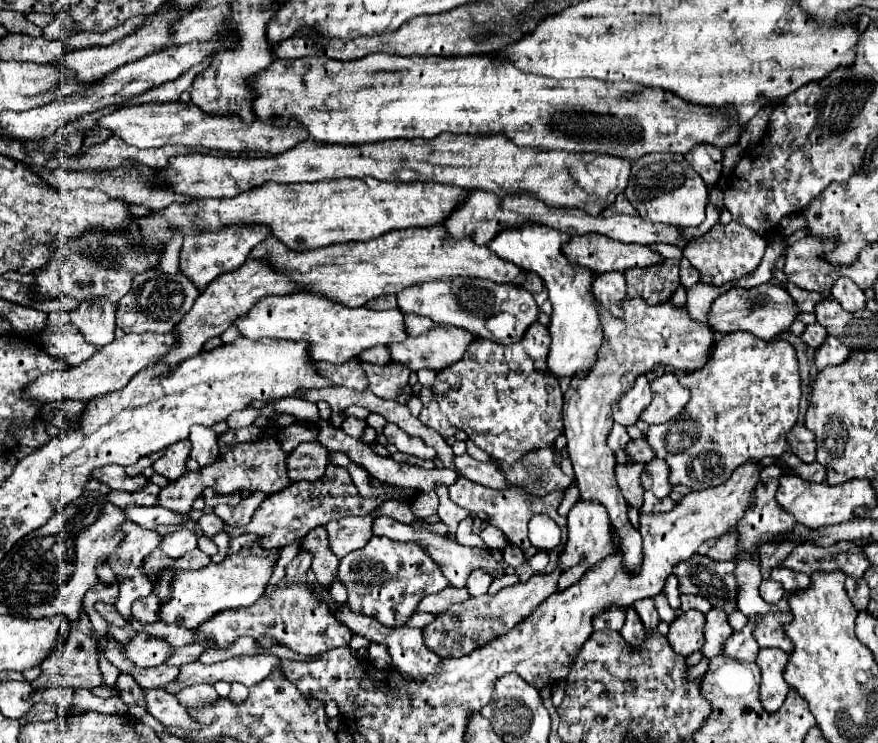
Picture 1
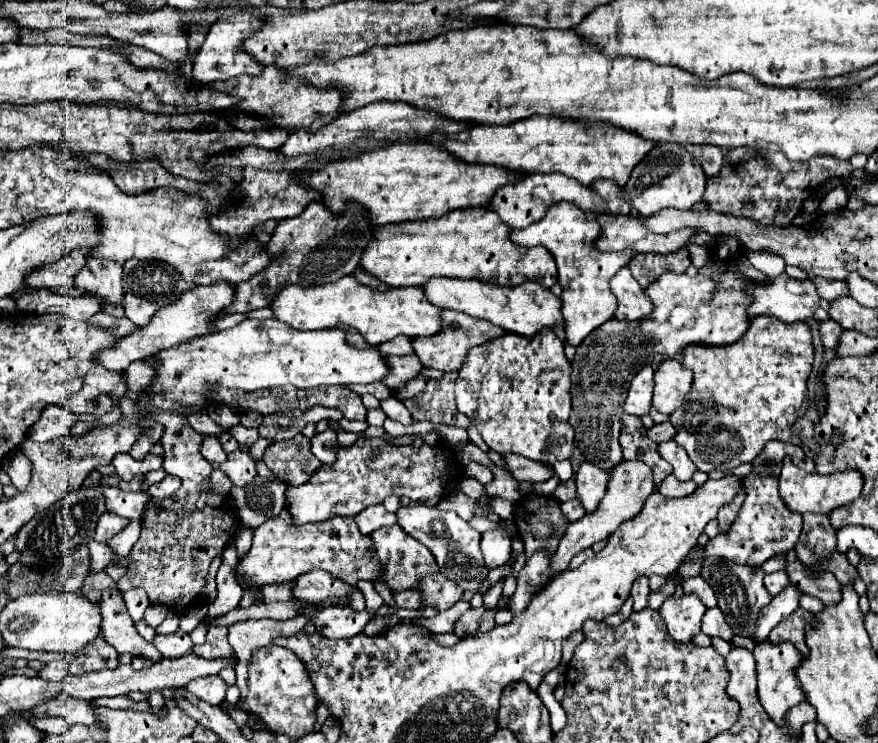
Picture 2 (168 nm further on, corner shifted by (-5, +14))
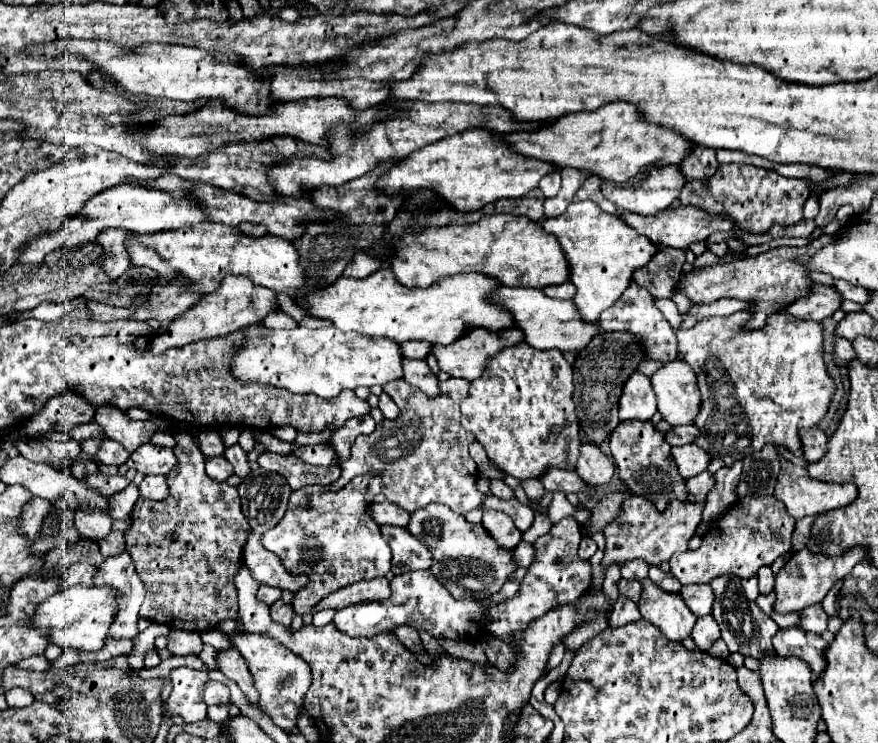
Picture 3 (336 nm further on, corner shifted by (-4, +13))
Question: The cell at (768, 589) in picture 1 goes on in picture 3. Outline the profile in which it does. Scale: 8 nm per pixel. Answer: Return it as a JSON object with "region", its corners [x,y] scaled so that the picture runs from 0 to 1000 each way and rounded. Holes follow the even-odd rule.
{"region":[[[868,762],[868,767],[863,767],[863,794],[866,799],[877,799],[882,794],[882,773],[877,767],[877,762]]]}

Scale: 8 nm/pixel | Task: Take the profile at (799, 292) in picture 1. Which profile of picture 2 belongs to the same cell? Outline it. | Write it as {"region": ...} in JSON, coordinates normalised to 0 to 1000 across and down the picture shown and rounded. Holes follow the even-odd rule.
{"region":[[[921,373],[928,386],[931,386],[931,394],[935,397],[935,402],[951,402],[951,400],[958,400],[958,397],[965,397],[965,381],[962,378],[942,378],[937,373]]]}

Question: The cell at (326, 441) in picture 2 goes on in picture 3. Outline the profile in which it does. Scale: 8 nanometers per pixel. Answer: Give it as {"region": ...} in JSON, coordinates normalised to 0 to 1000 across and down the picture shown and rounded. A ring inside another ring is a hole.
{"region":[[[364,598],[364,600],[335,600],[333,611],[344,616],[346,622],[353,622],[353,624],[367,624],[367,627],[383,624],[380,622],[380,606],[376,606],[376,600],[371,600],[371,598]]]}

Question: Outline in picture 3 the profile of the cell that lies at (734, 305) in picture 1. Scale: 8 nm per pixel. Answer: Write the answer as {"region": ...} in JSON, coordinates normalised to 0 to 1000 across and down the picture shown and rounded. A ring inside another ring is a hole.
{"region":[[[927,382],[927,390],[923,401],[911,401],[909,406],[902,406],[895,420],[913,428],[913,431],[932,431],[936,433],[938,428],[945,428],[957,412],[959,412],[959,398],[950,385],[941,382]]]}

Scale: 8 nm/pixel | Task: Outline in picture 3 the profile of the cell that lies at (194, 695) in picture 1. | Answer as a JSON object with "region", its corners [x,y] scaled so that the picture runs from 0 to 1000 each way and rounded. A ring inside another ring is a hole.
{"region":[[[235,918],[232,945],[237,950],[241,950],[241,948],[262,948],[262,929],[251,918]]]}

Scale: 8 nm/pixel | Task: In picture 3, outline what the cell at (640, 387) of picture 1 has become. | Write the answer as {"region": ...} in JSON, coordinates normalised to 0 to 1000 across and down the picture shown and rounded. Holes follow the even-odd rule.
{"region":[[[724,501],[711,517],[708,536],[704,538],[704,563],[706,563],[706,568],[713,568],[713,565],[740,565],[745,557],[747,557],[747,536],[745,536],[745,525],[740,520],[740,509]]]}

